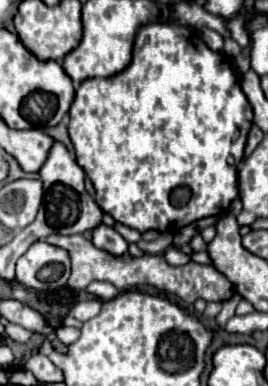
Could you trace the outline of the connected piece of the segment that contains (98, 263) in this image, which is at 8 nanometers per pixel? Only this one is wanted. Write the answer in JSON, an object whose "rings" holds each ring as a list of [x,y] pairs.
{"rings":[[[82,234],[48,236],[46,242],[68,252],[70,262],[72,262],[72,274],[70,274],[68,286],[74,290],[84,290],[94,280],[106,280],[106,282],[114,284],[118,290],[128,290],[138,284],[150,284],[150,286],[156,286],[158,290],[176,294],[184,302],[196,302],[198,298],[204,298],[206,302],[224,302],[234,294],[234,286],[230,284],[230,280],[226,280],[226,276],[222,276],[222,272],[218,272],[214,266],[196,264],[196,262],[190,262],[186,266],[170,266],[164,260],[164,256],[160,256],[160,254],[156,254],[156,256],[144,254],[142,258],[134,258],[130,254],[114,256],[106,250],[98,250]]]}

